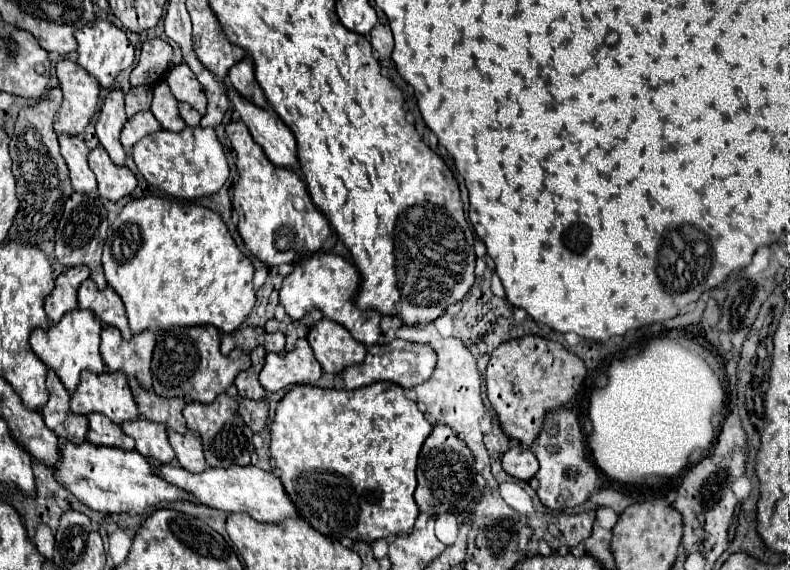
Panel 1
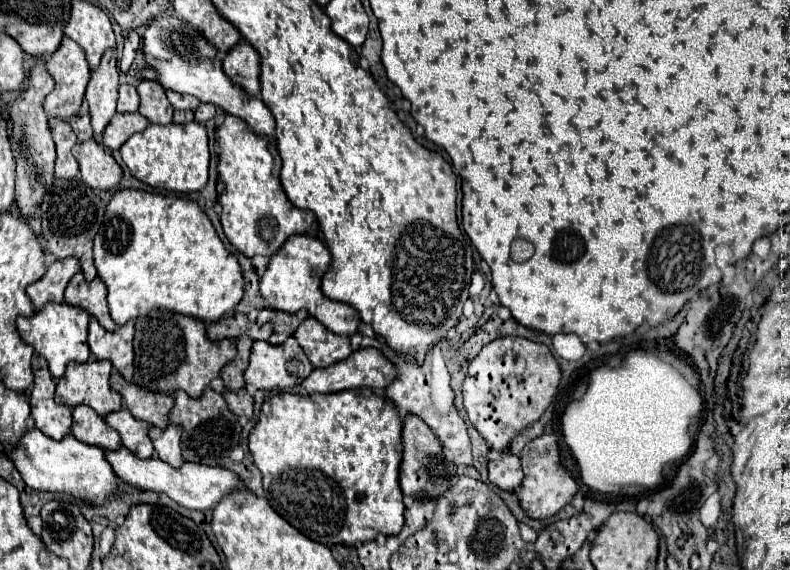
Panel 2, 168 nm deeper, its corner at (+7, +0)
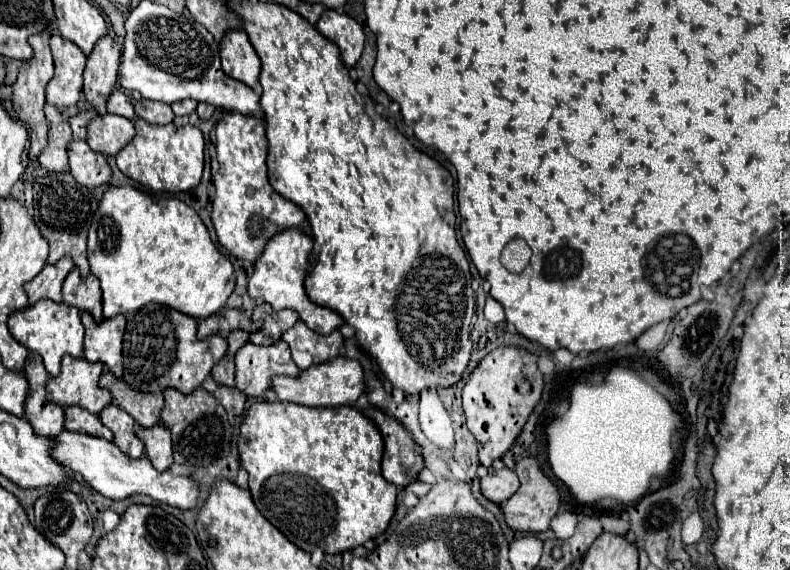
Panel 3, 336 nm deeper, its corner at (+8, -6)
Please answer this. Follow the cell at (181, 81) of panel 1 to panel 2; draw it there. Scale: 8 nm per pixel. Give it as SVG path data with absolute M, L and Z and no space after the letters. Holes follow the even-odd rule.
M166 92L170 104L176 108L176 110L196 110L196 106L200 104L198 98L190 96L190 94L178 94L178 92Z

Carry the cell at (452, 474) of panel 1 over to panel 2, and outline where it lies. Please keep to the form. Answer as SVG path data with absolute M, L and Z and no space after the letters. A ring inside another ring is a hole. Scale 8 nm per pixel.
M404 416L402 424L402 462L400 462L400 488L412 498L438 498L450 486L450 476L456 474L454 464L446 464L442 456L442 446L432 430L418 416Z

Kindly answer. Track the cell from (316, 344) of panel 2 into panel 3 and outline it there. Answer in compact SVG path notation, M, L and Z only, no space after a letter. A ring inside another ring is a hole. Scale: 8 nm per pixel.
M301 320L283 334L283 340L289 344L293 360L301 370L333 360L343 348L343 336L339 330L331 332L329 336L321 336L309 330Z

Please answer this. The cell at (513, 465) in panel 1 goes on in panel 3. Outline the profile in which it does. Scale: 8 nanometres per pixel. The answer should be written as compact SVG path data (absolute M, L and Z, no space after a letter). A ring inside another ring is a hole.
M507 466L495 470L489 468L489 474L485 478L481 478L481 492L487 500L503 504L505 500L509 500L519 488L519 478L513 470L509 470Z

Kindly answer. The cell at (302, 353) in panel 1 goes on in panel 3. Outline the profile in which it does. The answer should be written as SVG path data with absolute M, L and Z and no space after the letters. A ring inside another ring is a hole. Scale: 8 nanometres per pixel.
M283 340L271 346L255 346L253 342L247 342L237 350L235 364L235 386L243 394L255 398L265 396L267 390L273 388L275 376L297 378L301 374L299 366L291 358L289 346Z

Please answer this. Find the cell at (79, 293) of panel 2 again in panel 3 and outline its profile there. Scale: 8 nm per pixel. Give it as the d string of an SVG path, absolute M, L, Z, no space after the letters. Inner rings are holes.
M73 268L63 282L63 302L79 308L81 312L87 310L97 324L105 320L101 312L101 284L97 276L81 278L77 268Z

